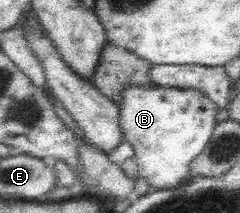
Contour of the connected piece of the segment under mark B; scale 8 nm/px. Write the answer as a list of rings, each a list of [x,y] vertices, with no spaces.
[[[131,86],[122,88],[118,107],[118,128],[122,139],[134,149],[138,176],[143,176],[151,190],[174,188],[192,177],[190,163],[210,143],[216,115],[221,108],[210,96],[196,88]]]

